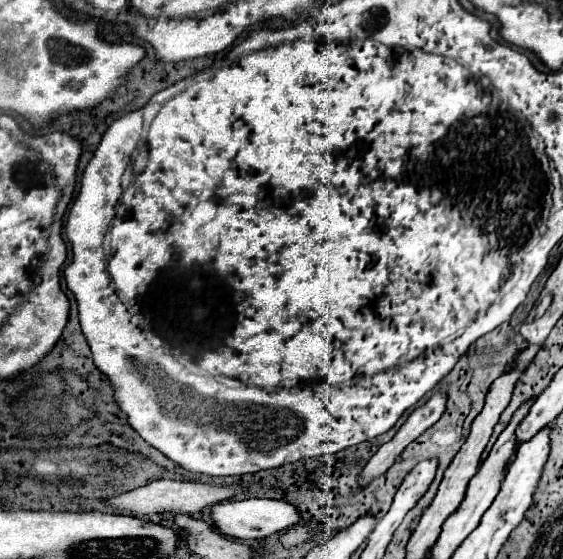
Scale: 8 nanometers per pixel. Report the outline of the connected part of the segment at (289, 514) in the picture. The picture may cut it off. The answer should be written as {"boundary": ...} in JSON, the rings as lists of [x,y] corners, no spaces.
{"boundary":[[[248,498],[248,500],[226,500],[216,506],[212,506],[212,522],[216,530],[228,538],[236,540],[254,540],[254,538],[266,538],[270,534],[282,532],[290,526],[294,526],[300,520],[300,512],[284,502],[284,500],[262,500],[262,498]]]}

